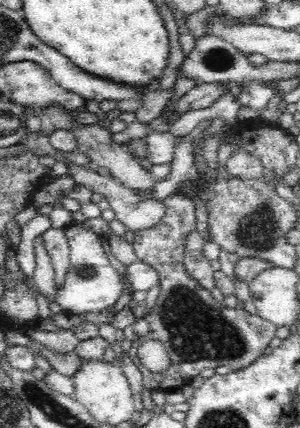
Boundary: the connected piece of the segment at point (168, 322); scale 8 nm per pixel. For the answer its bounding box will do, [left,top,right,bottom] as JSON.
[127,194,278,391]

